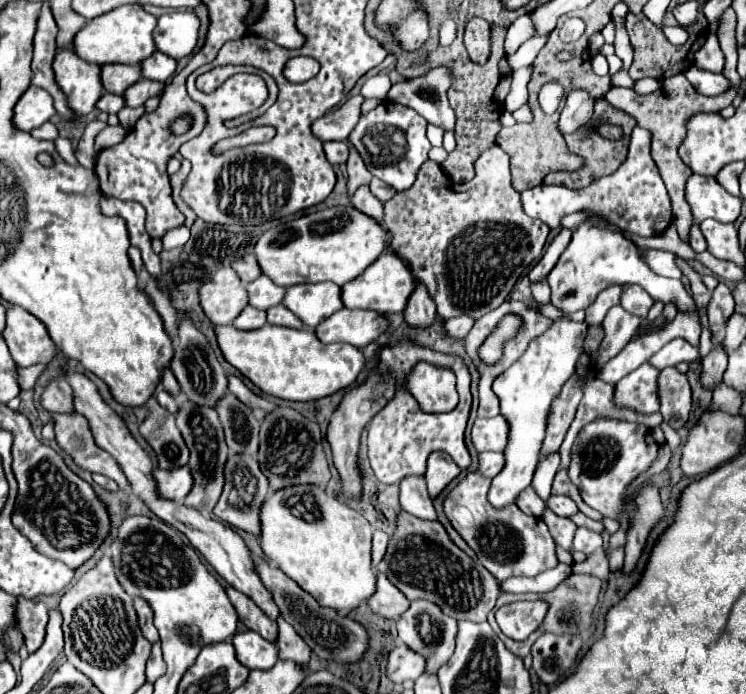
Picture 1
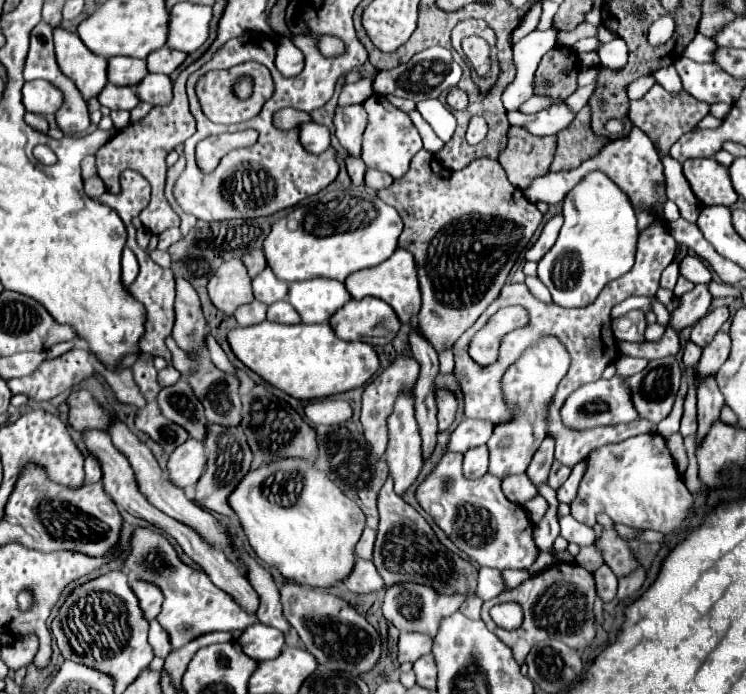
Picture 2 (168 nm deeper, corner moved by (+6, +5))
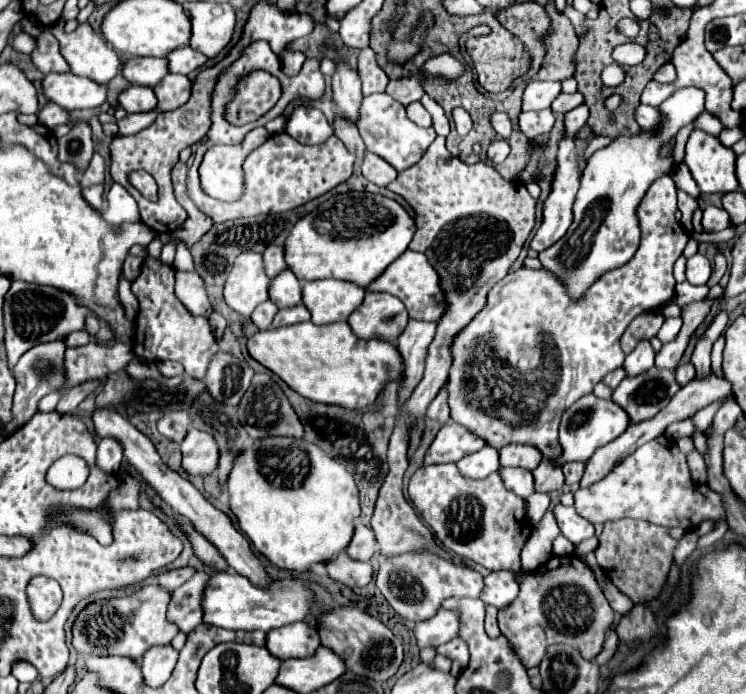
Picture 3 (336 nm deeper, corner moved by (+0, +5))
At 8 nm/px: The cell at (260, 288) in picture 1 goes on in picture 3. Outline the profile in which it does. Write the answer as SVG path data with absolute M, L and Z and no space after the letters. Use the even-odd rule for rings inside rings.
M283 270L279 272L271 284L269 284L269 298L271 302L277 304L277 308L287 308L287 306L295 306L301 302L301 284L295 278L295 274L291 274L291 270Z

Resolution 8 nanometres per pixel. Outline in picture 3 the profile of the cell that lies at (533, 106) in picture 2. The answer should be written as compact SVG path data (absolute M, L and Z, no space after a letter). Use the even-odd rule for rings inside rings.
M561 92L555 100L553 100L553 104L551 104L551 110L553 112L561 112L561 114L565 114L565 112L569 112L569 110L573 110L573 108L577 108L581 102L584 101L583 94L581 92L573 92L573 94L567 94L567 92Z

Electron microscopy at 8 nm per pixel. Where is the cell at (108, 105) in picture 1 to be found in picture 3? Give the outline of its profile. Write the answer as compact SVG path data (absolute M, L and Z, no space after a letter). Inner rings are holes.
M129 86L117 96L117 100L127 112L149 112L157 106L157 98L147 86Z

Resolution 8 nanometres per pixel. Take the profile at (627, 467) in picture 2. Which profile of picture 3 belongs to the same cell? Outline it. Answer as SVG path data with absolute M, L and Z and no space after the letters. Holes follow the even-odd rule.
M665 434L637 448L593 486L579 488L575 492L575 510L591 524L635 518L665 528L679 526L683 530L693 530L705 520L725 518L719 494L705 484L691 480L685 454L679 452L673 440L669 440Z

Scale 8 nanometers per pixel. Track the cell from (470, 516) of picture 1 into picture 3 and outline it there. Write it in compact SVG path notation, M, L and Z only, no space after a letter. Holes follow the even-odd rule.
M455 462L423 466L413 474L409 482L409 496L415 508L421 512L423 522L431 526L435 536L453 554L461 556L463 560L481 564L487 570L521 570L519 554L527 540L527 532L531 530L531 520L527 516L525 502L503 486L503 478L499 476L499 472L493 472L483 480L473 480L459 474Z

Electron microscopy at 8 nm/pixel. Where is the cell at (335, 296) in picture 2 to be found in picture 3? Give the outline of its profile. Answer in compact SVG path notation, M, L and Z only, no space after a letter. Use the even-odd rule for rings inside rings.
M338 279L309 281L303 286L303 304L311 312L313 324L331 324L331 322L347 322L349 314L363 302L365 290L361 286L353 286L351 282Z

